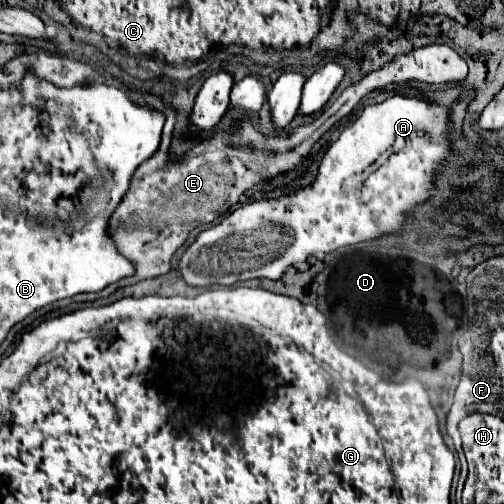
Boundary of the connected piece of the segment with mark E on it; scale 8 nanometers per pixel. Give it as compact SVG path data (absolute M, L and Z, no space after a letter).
M162 105L162 111L166 115L164 131L162 131L162 141L152 155L152 159L146 159L132 175L130 189L110 215L108 223L108 235L116 243L116 249L120 249L120 255L126 259L132 259L132 265L136 265L136 275L128 279L120 279L116 285L108 285L104 291L98 293L80 293L66 303L76 303L76 301L94 301L100 297L106 297L114 293L118 287L126 287L132 283L138 283L142 279L158 277L170 271L170 259L174 251L186 241L188 233L200 225L212 223L216 217L222 217L232 205L238 203L240 199L240 187L244 183L256 181L256 179L266 179L266 177L276 177L278 173L284 173L296 165L300 165L312 145L342 117L336 113L332 115L308 141L304 141L300 147L296 147L290 153L284 155L270 155L264 157L260 153L254 153L250 149L242 147L214 147L210 143L198 143L194 149L186 153L186 157L180 163L170 163L168 161L168 145L172 137L172 129L176 123L176 115L170 107Z

